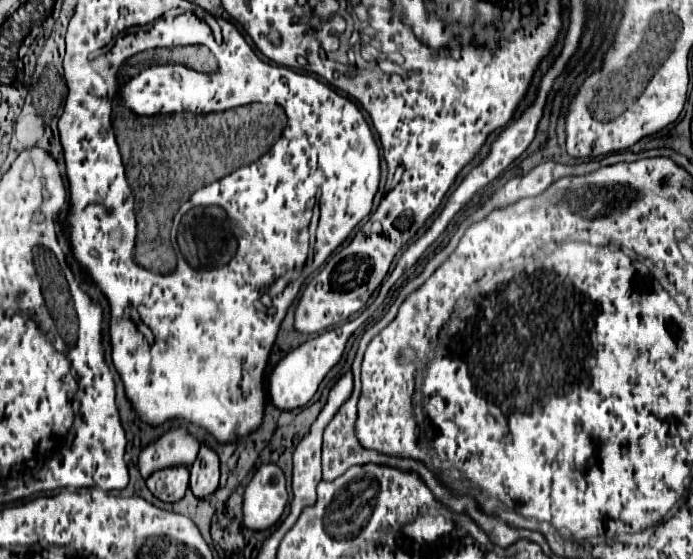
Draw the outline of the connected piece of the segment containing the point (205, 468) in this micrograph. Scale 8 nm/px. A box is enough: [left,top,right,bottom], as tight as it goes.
[191,445,219,499]

